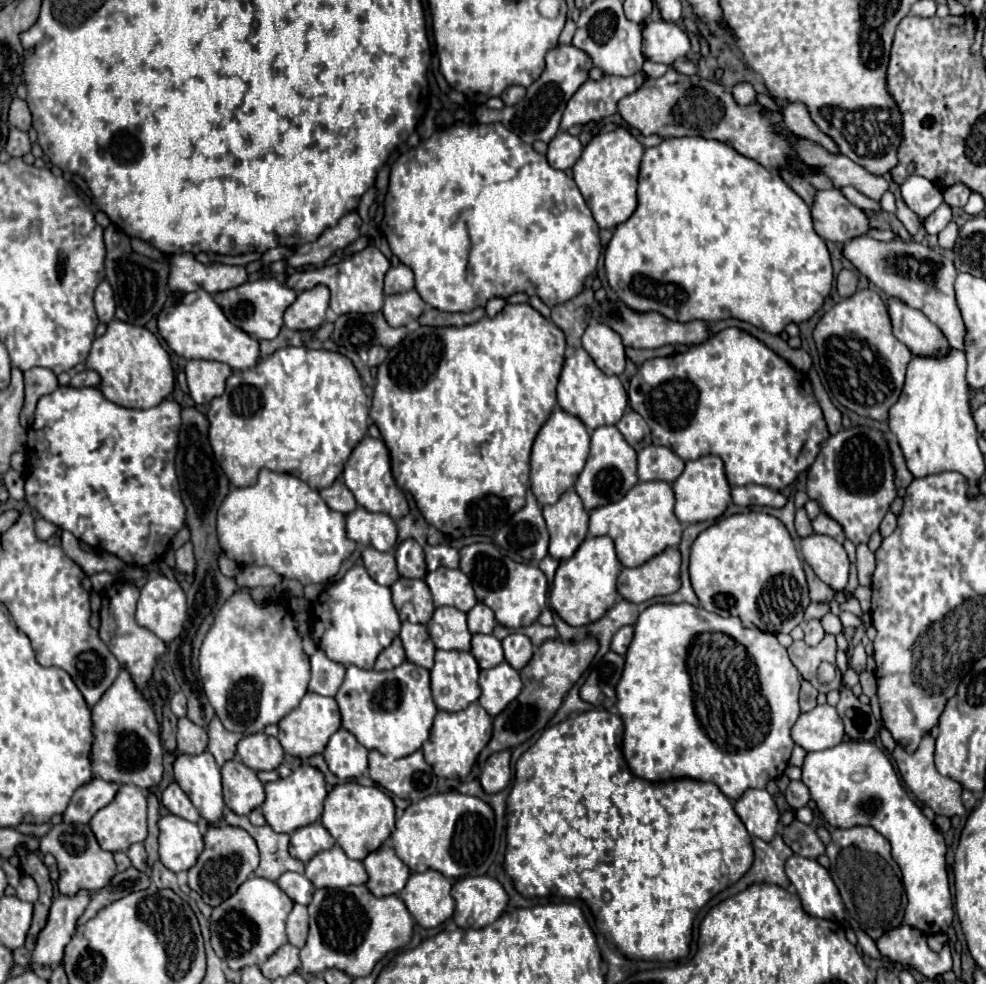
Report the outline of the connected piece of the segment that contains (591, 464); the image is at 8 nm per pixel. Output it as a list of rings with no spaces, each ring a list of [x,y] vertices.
[[[614,425],[598,427],[592,433],[590,457],[588,457],[584,471],[580,473],[580,477],[574,485],[578,497],[584,503],[584,509],[592,511],[592,509],[598,509],[600,505],[620,501],[620,497],[624,497],[624,493],[628,493],[628,489],[632,489],[632,485],[636,485],[636,481],[638,481],[636,451],[624,441],[624,437],[620,435],[620,431]]]

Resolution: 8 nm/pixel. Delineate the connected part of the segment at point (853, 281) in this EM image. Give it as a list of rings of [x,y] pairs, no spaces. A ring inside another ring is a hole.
[[[842,269],[840,275],[838,275],[838,283],[836,283],[836,287],[838,287],[838,295],[840,295],[842,299],[852,297],[852,293],[858,291],[858,277],[856,277],[852,271]]]

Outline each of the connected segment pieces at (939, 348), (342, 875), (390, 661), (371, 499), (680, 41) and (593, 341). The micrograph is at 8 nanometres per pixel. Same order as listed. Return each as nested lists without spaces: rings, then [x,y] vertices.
[[[890,299],[888,313],[896,339],[900,339],[912,355],[932,357],[932,353],[944,353],[944,349],[950,349],[944,333],[930,323],[922,311],[912,309],[898,299]]]
[[[338,845],[316,853],[310,863],[306,863],[306,877],[318,889],[342,889],[348,885],[364,885],[368,881],[362,861],[348,859]]]
[[[396,637],[396,639],[392,641],[392,645],[386,647],[386,649],[380,653],[374,669],[376,669],[376,671],[394,669],[394,667],[402,665],[404,661],[406,661],[406,651],[404,651],[404,647],[402,647],[402,641]]]
[[[366,435],[364,441],[360,441],[360,445],[356,445],[356,449],[352,451],[342,477],[344,477],[344,483],[348,485],[348,489],[352,491],[352,495],[356,497],[358,505],[362,505],[364,509],[368,509],[372,513],[390,515],[392,519],[400,519],[400,517],[408,515],[408,501],[392,477],[388,449],[382,439],[374,439],[374,437]]]
[[[672,21],[648,23],[644,29],[642,53],[646,59],[672,65],[676,59],[686,57],[690,51],[690,39],[684,29]]]
[[[592,323],[582,335],[582,347],[606,375],[622,375],[626,369],[626,353],[620,335],[608,325]]]

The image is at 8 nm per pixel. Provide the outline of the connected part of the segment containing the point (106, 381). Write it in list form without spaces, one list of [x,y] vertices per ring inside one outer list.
[[[110,321],[106,327],[106,333],[98,339],[94,339],[92,349],[90,349],[90,365],[86,363],[86,369],[94,369],[100,375],[100,385],[96,385],[96,389],[112,403],[120,405],[120,407],[130,407],[130,409],[150,409],[160,405],[164,399],[168,399],[174,391],[174,367],[170,361],[168,351],[160,345],[158,337],[154,333],[150,333],[146,327],[138,327],[138,325],[130,325],[124,321]]]

